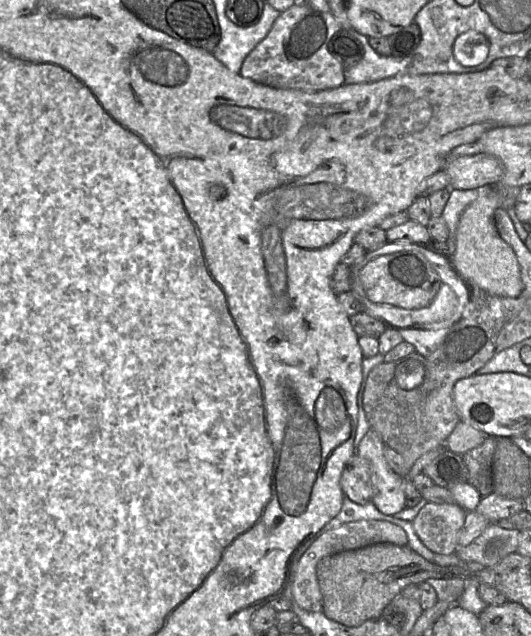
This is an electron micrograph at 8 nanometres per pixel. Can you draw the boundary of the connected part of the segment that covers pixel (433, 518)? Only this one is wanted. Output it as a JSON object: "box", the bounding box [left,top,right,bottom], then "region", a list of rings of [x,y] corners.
{"box":[412,502,466,555],"region":[[[427,502],[412,524],[426,548],[436,554],[450,555],[458,548],[457,541],[466,513],[456,503]]]}

